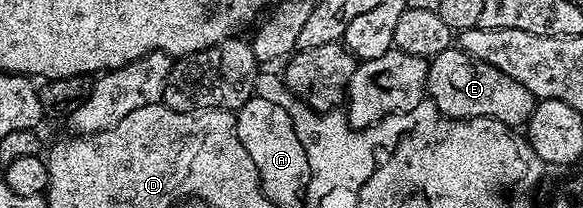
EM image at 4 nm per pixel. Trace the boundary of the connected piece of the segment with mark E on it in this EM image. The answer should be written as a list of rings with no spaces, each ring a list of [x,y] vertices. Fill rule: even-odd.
[[[452,46],[432,57],[427,68],[427,93],[443,116],[454,120],[472,120],[477,117],[493,118],[514,128],[526,125],[537,100],[525,89],[495,66],[475,59],[457,46]]]

